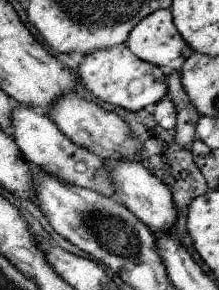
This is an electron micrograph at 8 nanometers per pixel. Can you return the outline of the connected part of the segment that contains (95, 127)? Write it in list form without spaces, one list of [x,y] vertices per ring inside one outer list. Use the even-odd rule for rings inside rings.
[[[71,91],[55,101],[51,119],[67,139],[71,139],[79,147],[85,147],[100,159],[110,162],[141,161],[141,143],[133,137],[131,127],[119,115],[101,108],[95,102],[90,103],[78,97],[76,91]]]

